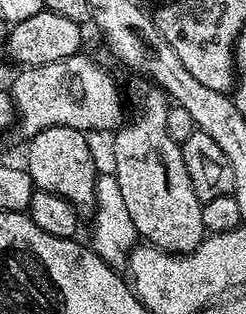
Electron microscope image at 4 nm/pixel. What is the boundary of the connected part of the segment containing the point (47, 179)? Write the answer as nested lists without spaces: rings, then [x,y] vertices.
[[[47,127],[28,142],[27,168],[34,186],[43,191],[51,191],[51,195],[63,195],[63,199],[67,199],[67,203],[74,205],[78,211],[92,210],[95,203],[95,183],[99,166],[93,162],[89,140],[78,129]]]

